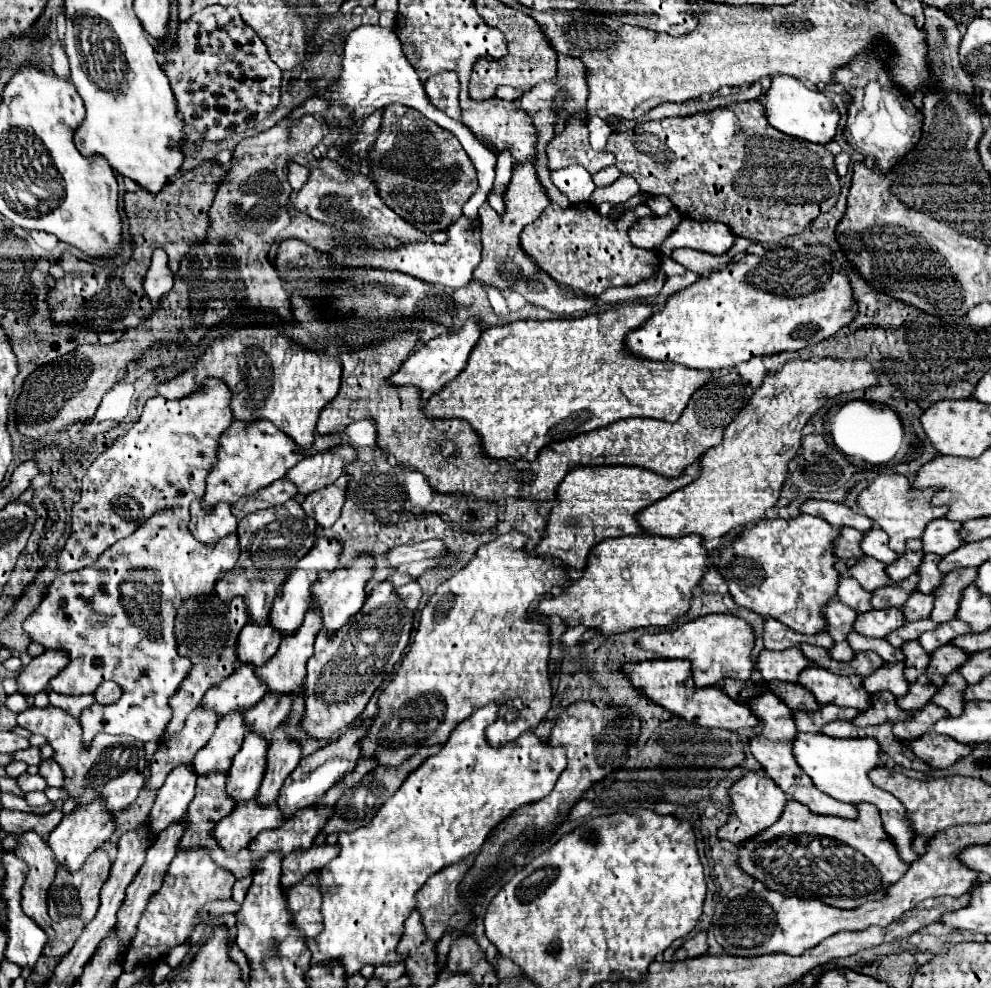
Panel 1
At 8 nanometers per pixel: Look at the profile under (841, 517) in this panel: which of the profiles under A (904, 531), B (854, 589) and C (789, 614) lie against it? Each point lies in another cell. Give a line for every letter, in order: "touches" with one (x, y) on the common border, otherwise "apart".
A: touches (868, 517)
B: apart
C: touches (821, 518)

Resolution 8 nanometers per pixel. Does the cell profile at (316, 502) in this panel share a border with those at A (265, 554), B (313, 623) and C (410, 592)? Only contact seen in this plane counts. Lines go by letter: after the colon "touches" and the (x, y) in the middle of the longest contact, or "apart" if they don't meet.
A: touches (307, 514)
B: apart
C: apart

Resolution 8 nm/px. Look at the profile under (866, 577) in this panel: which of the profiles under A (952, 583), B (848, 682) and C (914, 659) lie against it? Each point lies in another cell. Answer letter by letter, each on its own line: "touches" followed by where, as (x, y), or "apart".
A: apart
B: apart
C: apart

